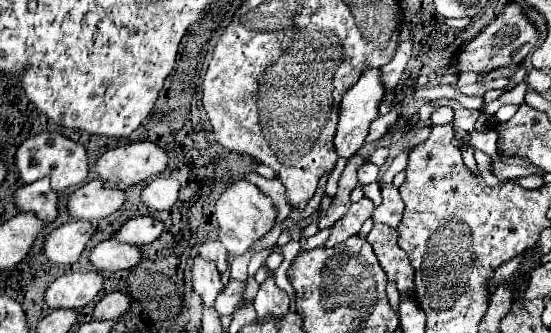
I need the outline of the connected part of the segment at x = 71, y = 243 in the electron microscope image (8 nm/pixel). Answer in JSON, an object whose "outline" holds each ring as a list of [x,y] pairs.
{"outline":[[[72,221],[64,223],[54,229],[50,235],[44,237],[42,253],[52,263],[76,263],[80,253],[84,251],[86,243],[90,241],[94,227],[90,221]]]}

